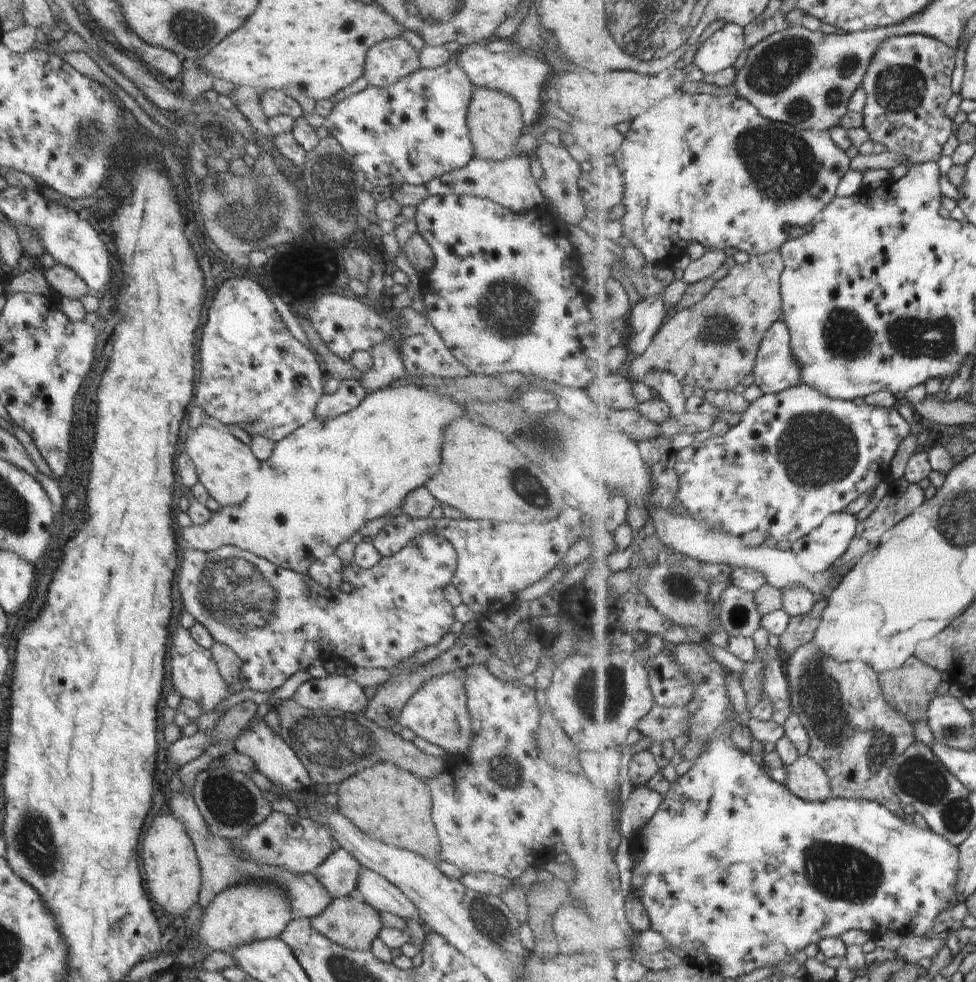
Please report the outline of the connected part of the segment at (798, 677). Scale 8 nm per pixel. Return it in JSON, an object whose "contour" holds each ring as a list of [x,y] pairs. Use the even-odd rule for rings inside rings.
{"contour":[[[814,641],[797,648],[795,654],[785,663],[791,686],[793,710],[800,715],[811,736],[808,755],[828,773],[835,796],[879,802],[893,813],[902,810],[904,804],[897,792],[894,792],[890,778],[894,758],[917,741],[914,735],[916,730],[914,723],[886,700],[881,675],[877,669],[866,662],[842,662],[825,653],[822,654],[822,650],[814,646]]]}

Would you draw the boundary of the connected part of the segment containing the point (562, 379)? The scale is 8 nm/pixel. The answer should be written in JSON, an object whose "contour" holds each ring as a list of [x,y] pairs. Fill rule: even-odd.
{"contour":[[[430,195],[416,207],[416,216],[413,219],[417,224],[417,233],[431,246],[435,256],[432,270],[420,278],[425,316],[442,337],[454,358],[466,366],[472,374],[493,376],[495,374],[504,374],[504,372],[520,372],[520,374],[534,375],[552,381],[561,387],[584,389],[601,374],[606,376],[611,374],[620,364],[622,358],[621,345],[608,324],[604,326],[594,324],[590,311],[586,308],[585,295],[583,291],[580,292],[589,264],[576,253],[574,244],[570,242],[570,235],[566,236],[566,240],[558,240],[558,236],[562,236],[562,232],[567,234],[568,228],[562,228],[563,220],[558,220],[559,215],[552,214],[550,207],[534,207],[525,213],[515,213],[509,208],[500,207],[490,199],[470,195]]]}

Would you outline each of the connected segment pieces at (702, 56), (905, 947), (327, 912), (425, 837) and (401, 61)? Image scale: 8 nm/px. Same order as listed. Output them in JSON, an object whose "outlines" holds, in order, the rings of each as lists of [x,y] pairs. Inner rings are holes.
{"outlines":[[[[727,23],[717,30],[694,52],[694,62],[705,76],[717,75],[734,66],[746,46],[745,28],[738,23]]],[[[910,933],[903,936],[903,941],[897,950],[897,955],[904,958],[907,962],[917,963],[920,960],[924,960],[924,958],[933,960],[945,946],[945,936],[921,937]]],[[[357,895],[334,899],[320,914],[310,919],[311,927],[326,935],[332,942],[355,951],[370,951],[372,941],[384,928],[381,917],[373,906]]],[[[378,763],[354,773],[338,785],[338,810],[360,831],[387,845],[409,850],[437,867],[440,841],[431,817],[433,798],[425,781],[390,763]]],[[[404,38],[386,39],[366,53],[363,76],[370,85],[387,87],[423,68],[419,51]]]]}

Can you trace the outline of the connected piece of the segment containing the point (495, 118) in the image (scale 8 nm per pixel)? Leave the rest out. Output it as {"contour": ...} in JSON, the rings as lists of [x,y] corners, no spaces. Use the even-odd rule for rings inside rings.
{"contour":[[[475,87],[470,99],[467,125],[475,158],[503,161],[515,154],[517,142],[526,126],[517,100],[511,96],[482,87]]]}

